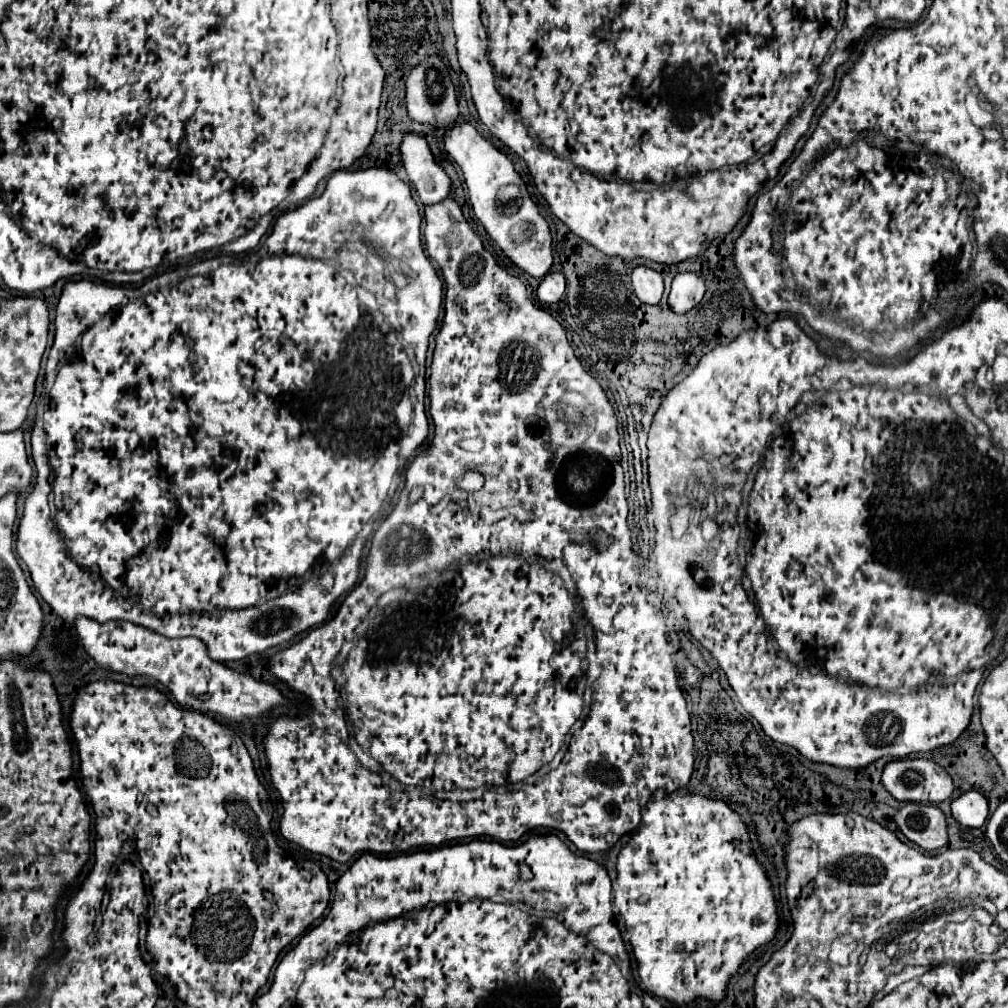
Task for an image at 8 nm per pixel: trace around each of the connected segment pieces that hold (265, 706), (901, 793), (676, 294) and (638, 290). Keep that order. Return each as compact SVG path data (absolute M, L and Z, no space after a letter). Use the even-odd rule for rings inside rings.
M81 615L75 621L75 629L83 641L85 651L99 665L125 675L153 677L165 689L169 689L169 693L183 707L197 709L203 713L219 713L229 723L239 723L247 717L261 715L277 705L287 703L277 687L269 683L261 683L251 675L241 675L237 671L231 671L225 665L213 661L207 655L205 643L199 641L197 637L169 639L129 621L107 621L101 625Z
M899 759L887 763L883 785L895 799L917 803L941 803L955 789L949 773L931 759Z
M677 273L669 293L669 305L675 313L693 309L705 295L705 283L695 273Z
M639 265L633 275L633 291L635 295L647 303L647 305L657 305L661 301L661 295L663 295L663 279L657 271L645 267L645 265Z

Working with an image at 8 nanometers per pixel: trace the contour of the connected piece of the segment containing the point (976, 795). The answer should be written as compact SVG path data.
M967 791L951 801L953 819L965 827L981 827L987 819L987 799L979 791Z

